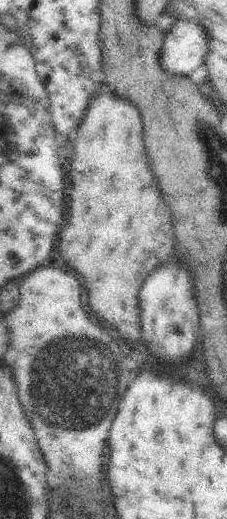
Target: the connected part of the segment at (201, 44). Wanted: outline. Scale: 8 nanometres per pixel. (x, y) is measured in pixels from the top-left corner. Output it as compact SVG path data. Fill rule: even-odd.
M180 20L176 24L165 42L163 66L177 74L195 74L211 54L207 28L191 20Z

